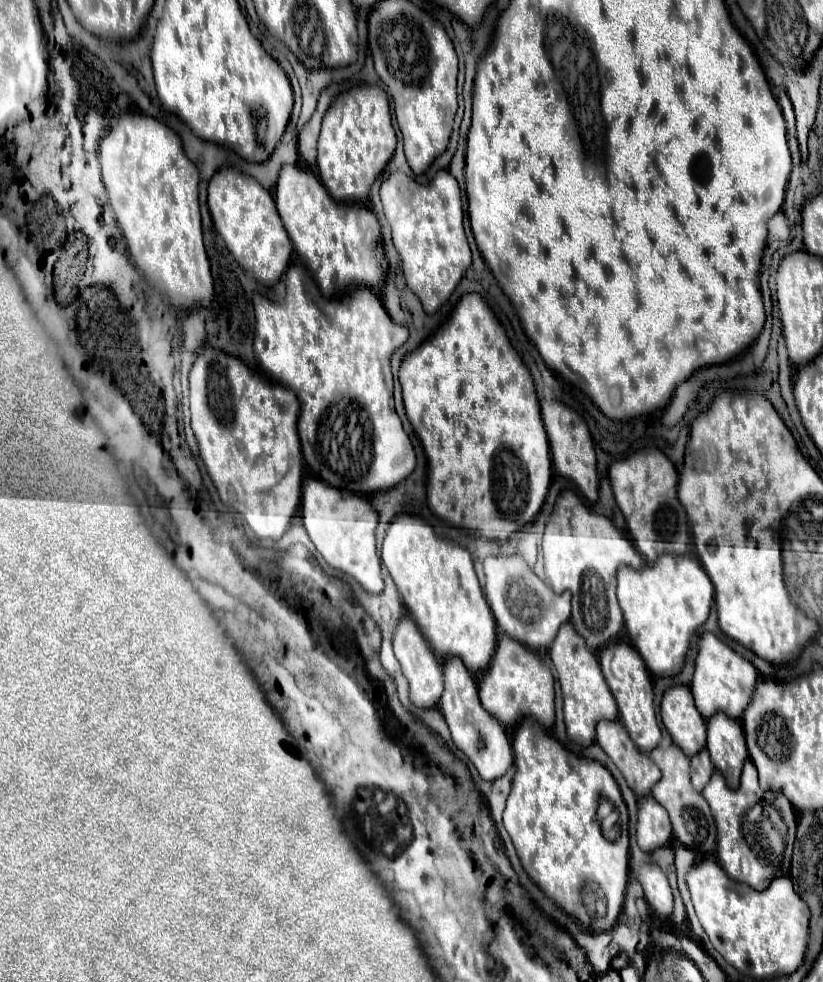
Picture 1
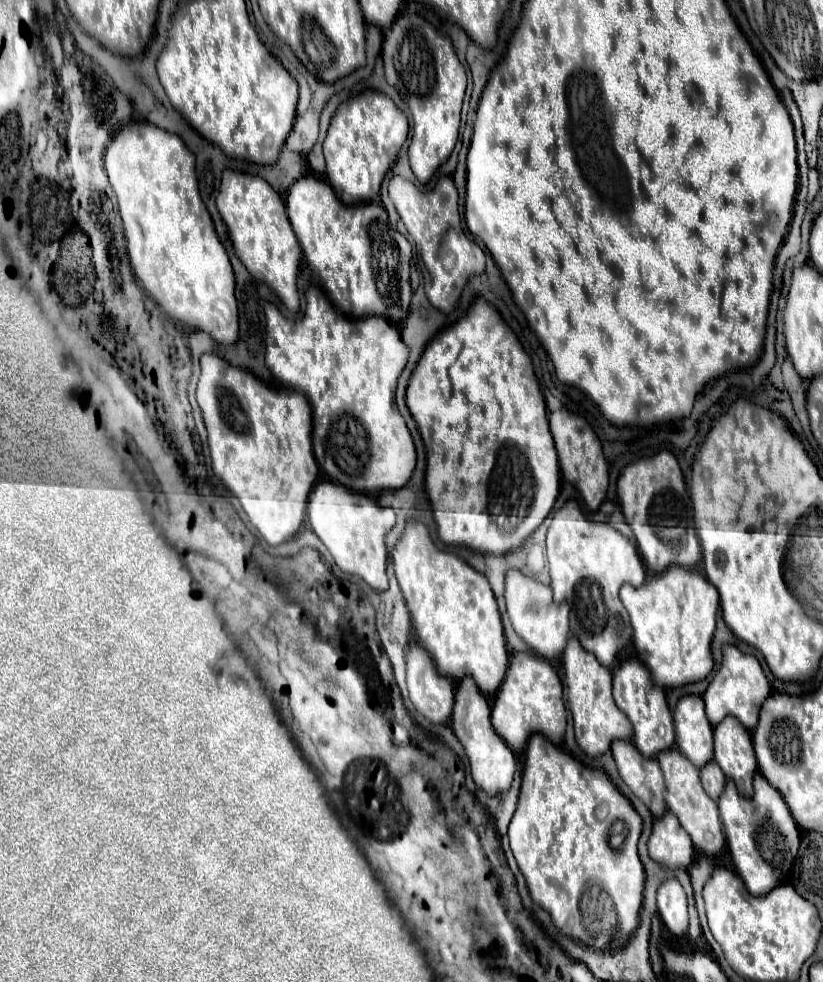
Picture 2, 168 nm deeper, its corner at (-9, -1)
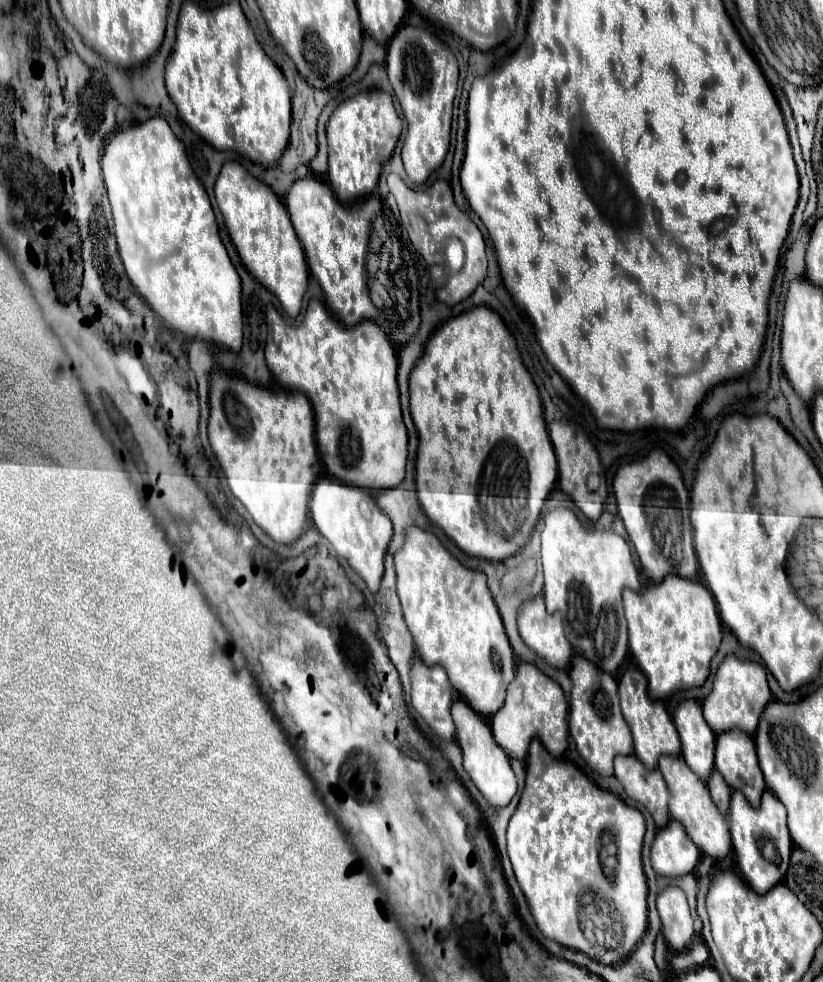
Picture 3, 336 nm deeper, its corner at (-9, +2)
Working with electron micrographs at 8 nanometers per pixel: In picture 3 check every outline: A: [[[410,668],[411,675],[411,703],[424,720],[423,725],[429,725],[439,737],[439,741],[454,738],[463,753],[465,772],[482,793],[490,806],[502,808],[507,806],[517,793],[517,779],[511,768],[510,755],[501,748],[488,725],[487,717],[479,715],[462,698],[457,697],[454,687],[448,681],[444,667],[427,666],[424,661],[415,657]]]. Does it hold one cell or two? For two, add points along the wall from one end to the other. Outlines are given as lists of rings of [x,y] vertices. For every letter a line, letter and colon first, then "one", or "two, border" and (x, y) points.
A: two, border (455, 697), (449, 710), (455, 728), (454, 737)

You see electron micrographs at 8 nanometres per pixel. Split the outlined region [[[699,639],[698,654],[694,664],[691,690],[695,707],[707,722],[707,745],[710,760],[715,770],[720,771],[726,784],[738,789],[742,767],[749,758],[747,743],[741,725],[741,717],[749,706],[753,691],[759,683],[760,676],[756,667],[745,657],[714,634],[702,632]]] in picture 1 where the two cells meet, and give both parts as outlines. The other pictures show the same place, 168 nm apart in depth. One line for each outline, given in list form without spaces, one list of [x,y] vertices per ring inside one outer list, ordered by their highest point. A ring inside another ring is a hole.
[[[710,632],[700,634],[694,675],[690,683],[695,707],[706,721],[720,711],[722,714],[740,721],[746,706],[749,706],[751,698],[753,698],[753,691],[759,683],[759,672],[745,657],[731,649],[726,642],[714,634]]]
[[[722,714],[712,715],[707,721],[707,745],[715,770],[720,771],[726,784],[738,789],[742,767],[749,758],[743,725],[737,719]]]

